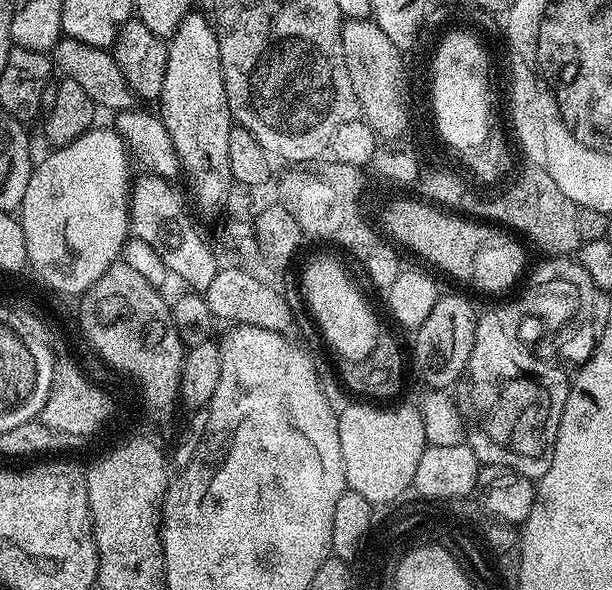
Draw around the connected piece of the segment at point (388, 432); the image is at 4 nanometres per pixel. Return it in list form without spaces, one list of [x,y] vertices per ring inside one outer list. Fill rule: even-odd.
[[[356,403],[339,410],[338,443],[342,447],[344,480],[372,492],[375,501],[396,496],[407,485],[416,458],[426,447],[426,431],[422,427],[419,408],[400,405],[397,409],[379,409],[376,403]]]

